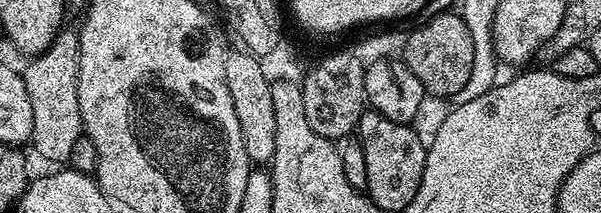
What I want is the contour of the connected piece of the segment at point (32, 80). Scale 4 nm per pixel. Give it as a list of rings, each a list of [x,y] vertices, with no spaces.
[[[75,26],[61,28],[51,47],[31,61],[22,71],[32,106],[30,145],[44,160],[60,165],[71,158],[74,143],[83,134],[77,89],[78,65],[81,63],[79,30]]]

